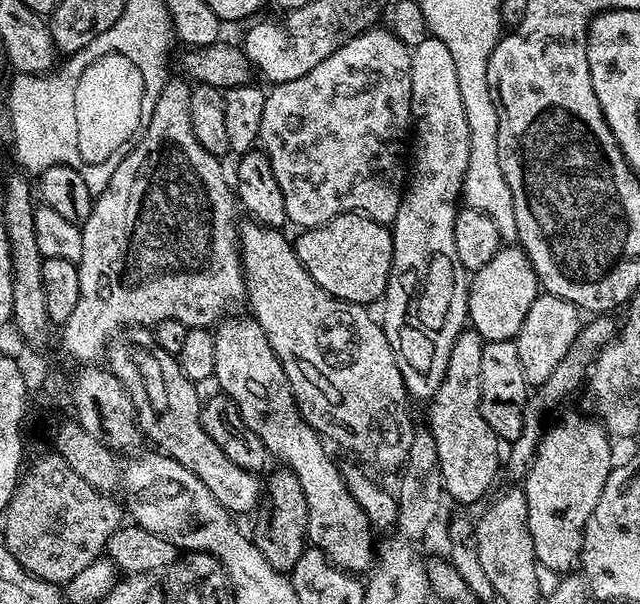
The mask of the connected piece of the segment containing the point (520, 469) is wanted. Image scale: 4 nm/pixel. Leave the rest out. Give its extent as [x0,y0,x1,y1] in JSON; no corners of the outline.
[505,314,617,481]

